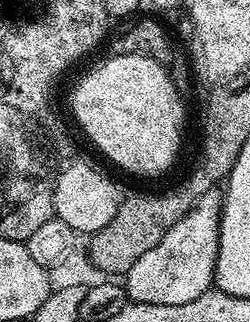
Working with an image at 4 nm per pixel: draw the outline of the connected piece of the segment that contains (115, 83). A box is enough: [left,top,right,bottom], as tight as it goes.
[72,55,184,177]

